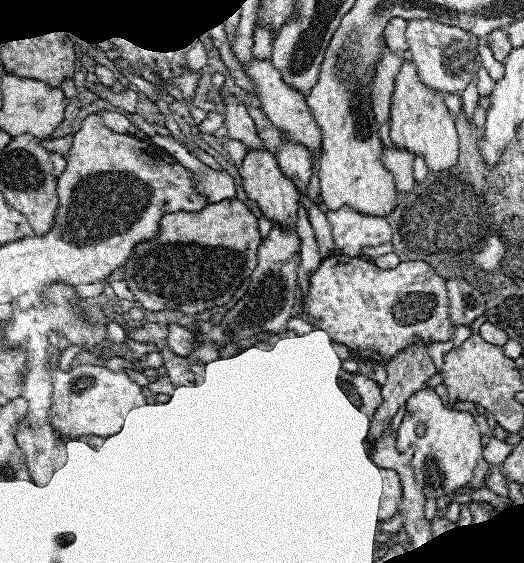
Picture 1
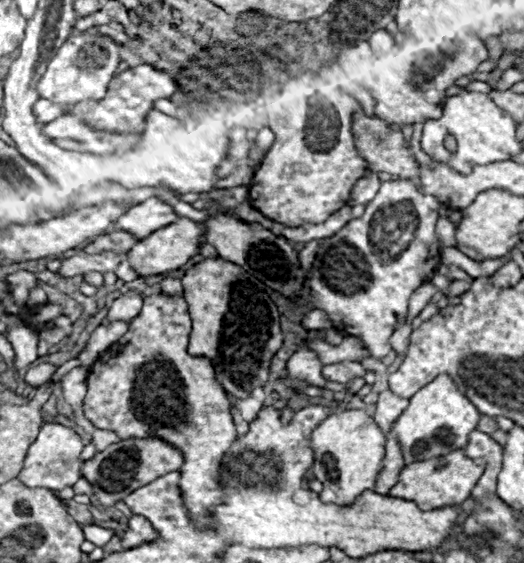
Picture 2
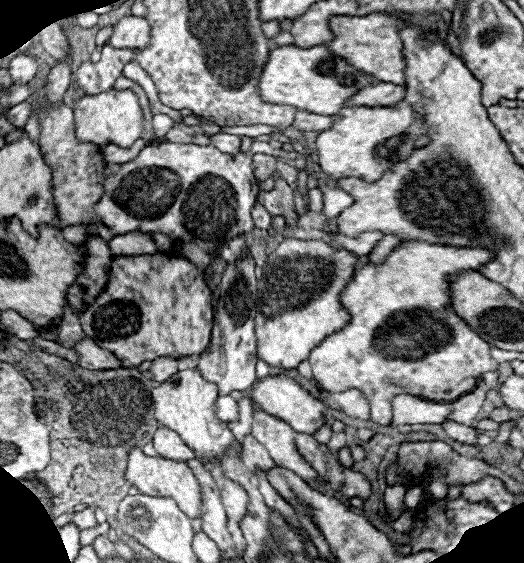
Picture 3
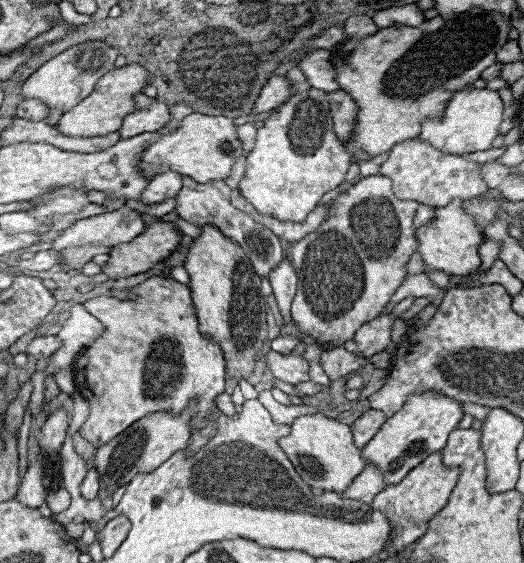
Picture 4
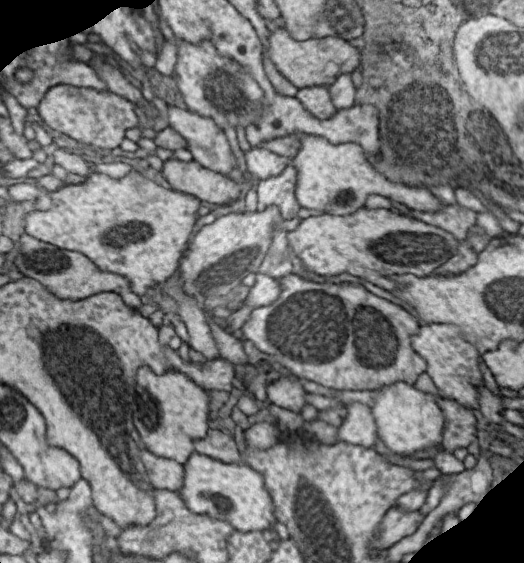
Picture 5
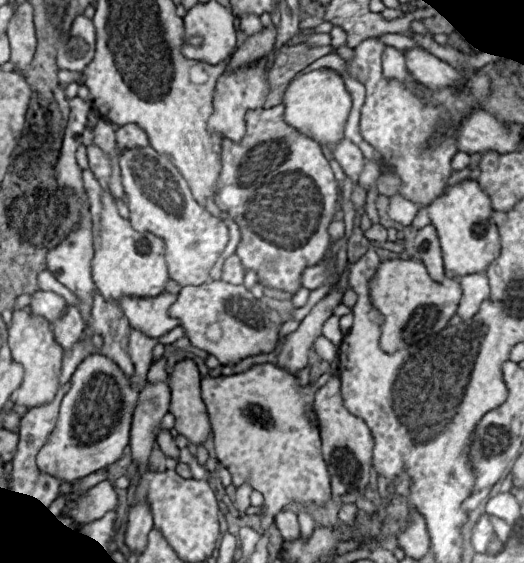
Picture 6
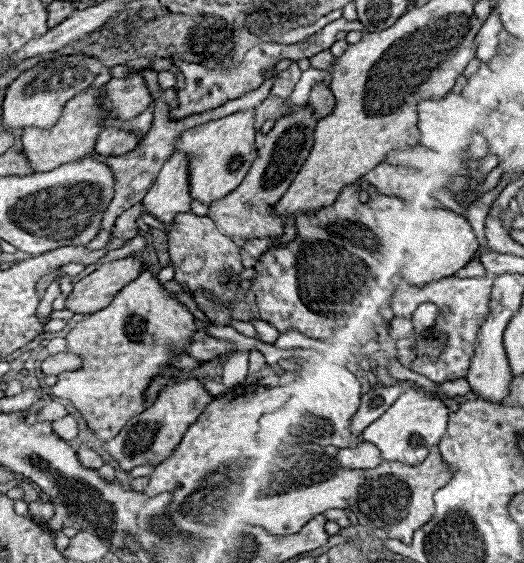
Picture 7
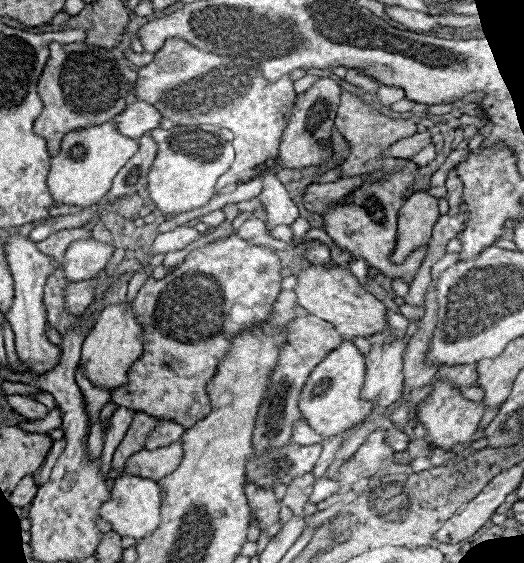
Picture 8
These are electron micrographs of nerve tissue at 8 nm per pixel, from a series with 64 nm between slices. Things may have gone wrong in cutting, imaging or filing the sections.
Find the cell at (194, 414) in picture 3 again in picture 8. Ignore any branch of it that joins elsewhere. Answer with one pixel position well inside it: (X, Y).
(331, 402)

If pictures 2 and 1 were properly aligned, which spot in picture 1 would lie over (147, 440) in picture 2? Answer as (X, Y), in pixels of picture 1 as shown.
(62, 197)

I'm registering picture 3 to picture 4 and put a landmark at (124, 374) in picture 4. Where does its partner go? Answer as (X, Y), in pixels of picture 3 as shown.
(434, 367)

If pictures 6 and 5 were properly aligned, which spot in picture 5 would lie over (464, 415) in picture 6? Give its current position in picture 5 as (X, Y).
(48, 388)

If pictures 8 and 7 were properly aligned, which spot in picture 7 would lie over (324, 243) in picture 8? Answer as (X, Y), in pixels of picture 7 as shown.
(195, 299)

